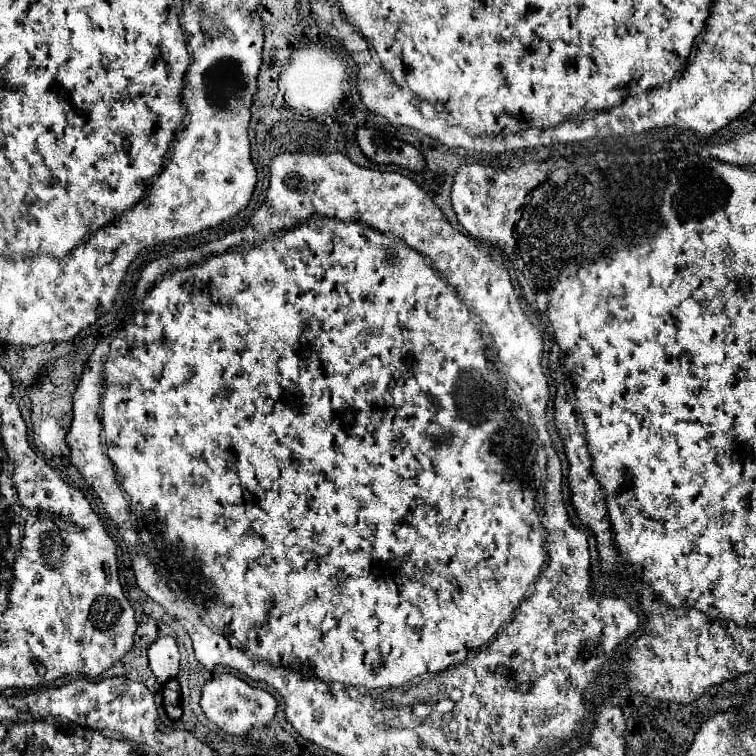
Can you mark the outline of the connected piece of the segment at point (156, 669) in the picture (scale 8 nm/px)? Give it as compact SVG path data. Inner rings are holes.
M160 636L150 648L148 648L148 662L150 670L158 678L160 684L174 678L178 674L178 646L176 640L170 636Z

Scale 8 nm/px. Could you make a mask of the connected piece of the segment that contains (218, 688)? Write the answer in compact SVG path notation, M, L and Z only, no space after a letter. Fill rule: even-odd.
M220 674L204 684L200 706L208 716L208 720L218 724L224 732L240 736L240 734L246 734L250 728L266 726L274 718L278 702L272 694L268 694L262 688L254 688L232 674Z

